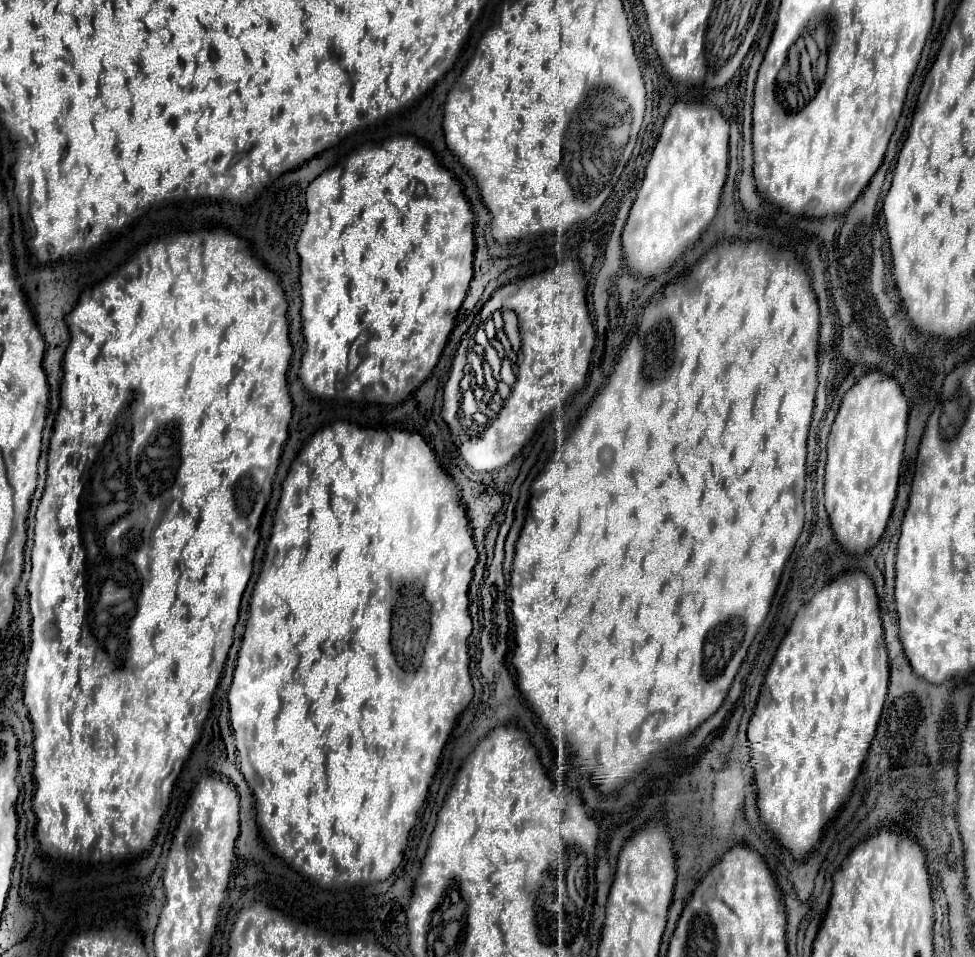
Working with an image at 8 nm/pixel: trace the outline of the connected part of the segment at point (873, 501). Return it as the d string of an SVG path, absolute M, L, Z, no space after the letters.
M880 371L864 373L842 397L828 437L824 499L832 531L848 553L864 553L878 543L896 499L906 441L908 401L902 387Z

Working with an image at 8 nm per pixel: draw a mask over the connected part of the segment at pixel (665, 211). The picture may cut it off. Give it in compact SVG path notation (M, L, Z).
M676 101L664 121L658 143L652 151L652 157L646 167L646 175L638 189L636 201L630 209L630 217L626 221L622 243L624 257L628 259L628 267L638 275L656 275L662 269L670 267L688 245L694 245L700 239L700 233L710 225L716 215L722 185L728 173L728 123L722 113L714 105L704 103L682 103Z

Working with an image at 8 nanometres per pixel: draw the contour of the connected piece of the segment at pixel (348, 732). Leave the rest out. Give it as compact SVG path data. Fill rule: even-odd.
M338 421L316 431L292 463L282 483L282 497L274 515L272 535L266 545L266 563L262 565L260 577L252 591L250 619L246 623L228 701L234 739L238 743L240 769L256 797L258 823L264 839L272 851L278 853L278 857L322 889L386 881L402 861L408 833L414 827L416 813L426 799L428 785L436 773L446 739L456 717L468 707L474 695L468 675L470 659L466 641L472 633L468 589L476 563L478 553L464 505L460 503L460 487L440 467L426 437L416 431L386 431ZM394 653L402 655L402 665ZM382 851L388 851L388 863L382 857Z

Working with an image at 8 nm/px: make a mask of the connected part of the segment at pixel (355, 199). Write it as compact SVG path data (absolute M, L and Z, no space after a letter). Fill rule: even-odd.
M414 136L392 137L374 145L366 151L358 151L346 157L344 163L338 163L334 167L328 167L322 171L308 187L306 191L306 209L308 219L302 227L300 239L296 243L296 251L300 255L300 287L302 287L302 333L306 339L306 353L302 357L300 365L300 379L304 387L314 393L316 397L334 395L336 389L340 389L348 379L356 377L356 385L362 385L362 389L378 389L376 397L380 403L398 403L406 395L410 395L434 369L438 363L438 357L448 341L448 335L454 327L456 313L468 293L468 285L472 279L472 261L474 261L474 213L472 207L462 191L460 181L446 171L436 155L422 145ZM360 335L368 335L368 343L364 347L364 359L362 365L354 371L348 371L348 353L350 347L358 341Z

